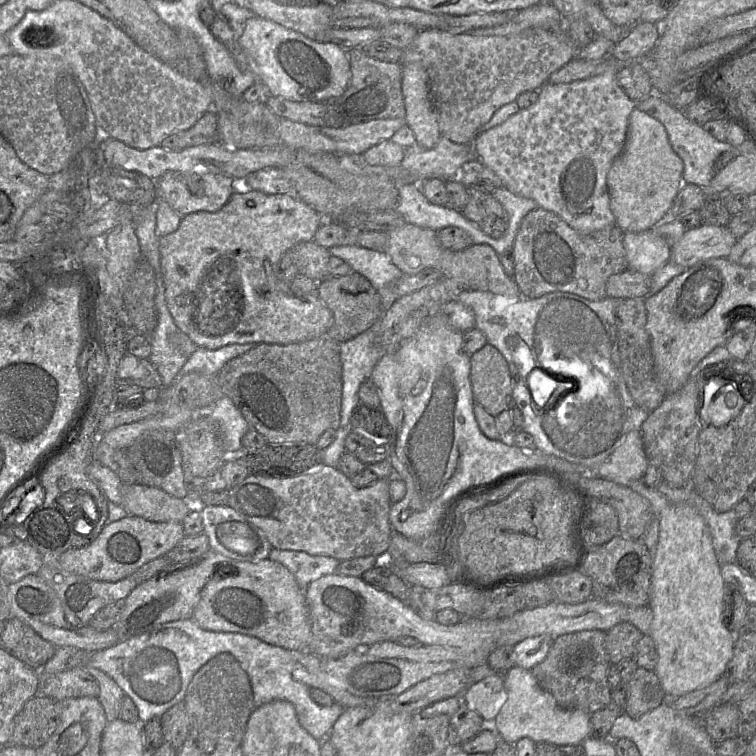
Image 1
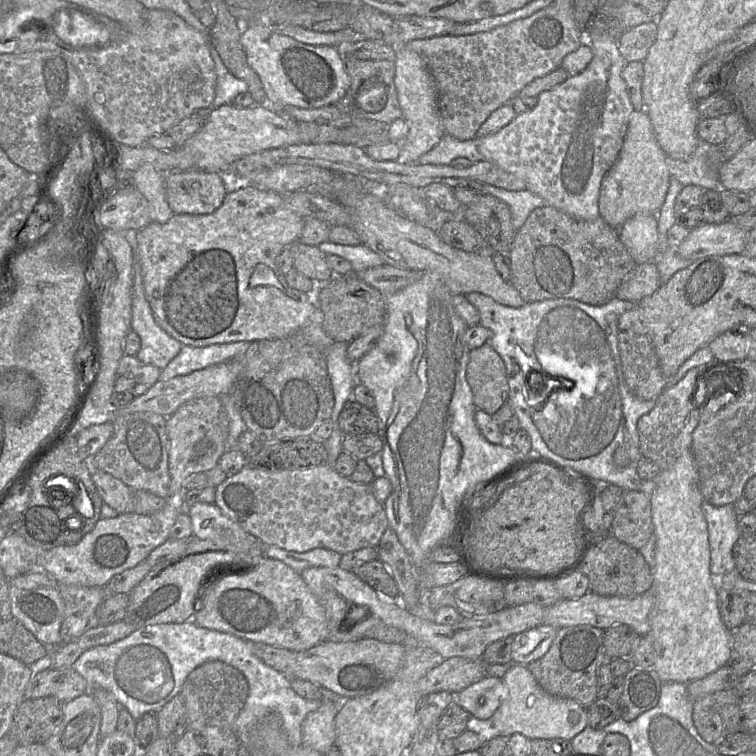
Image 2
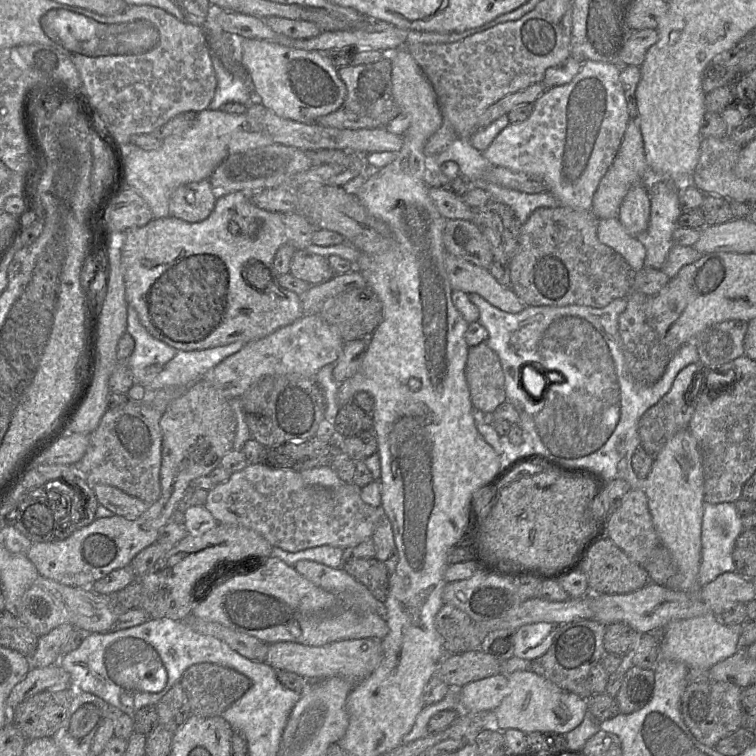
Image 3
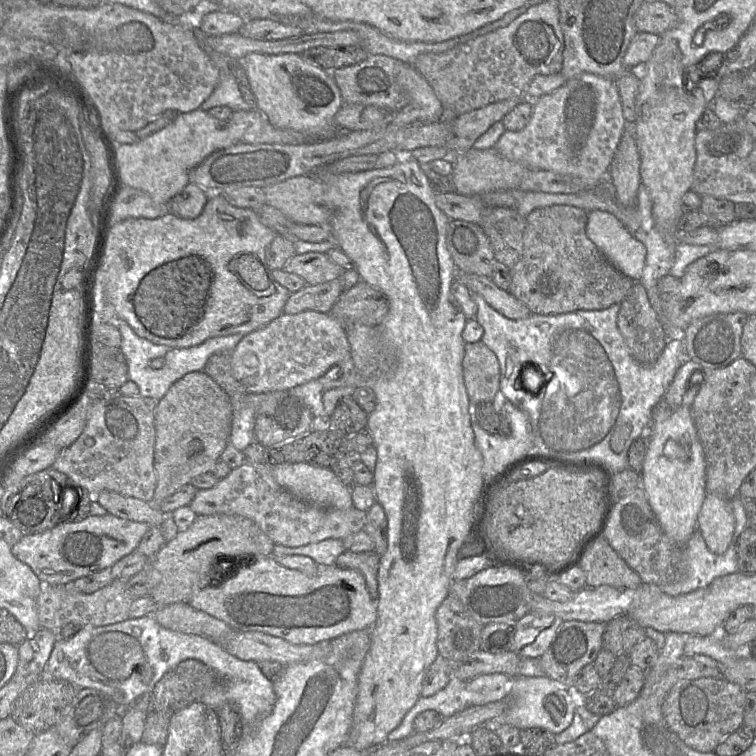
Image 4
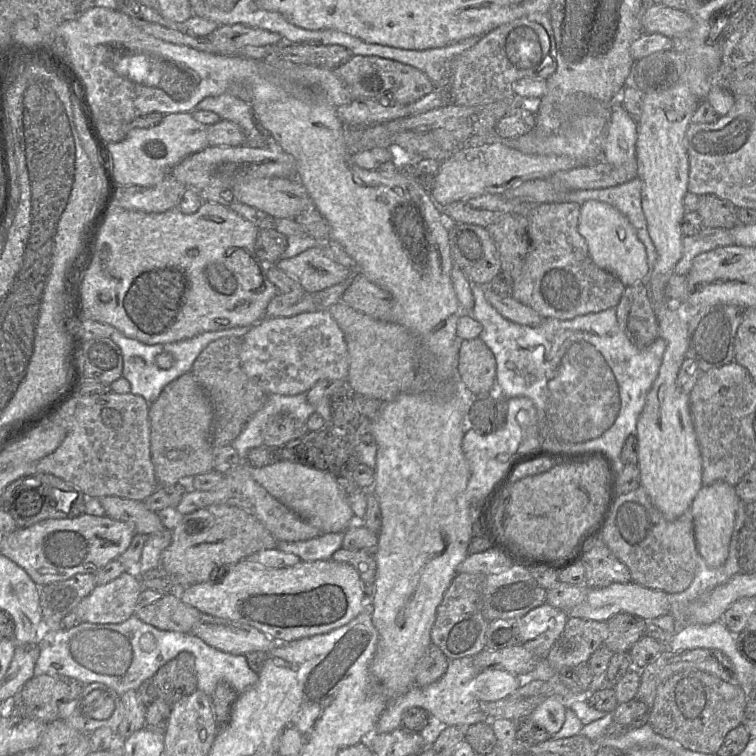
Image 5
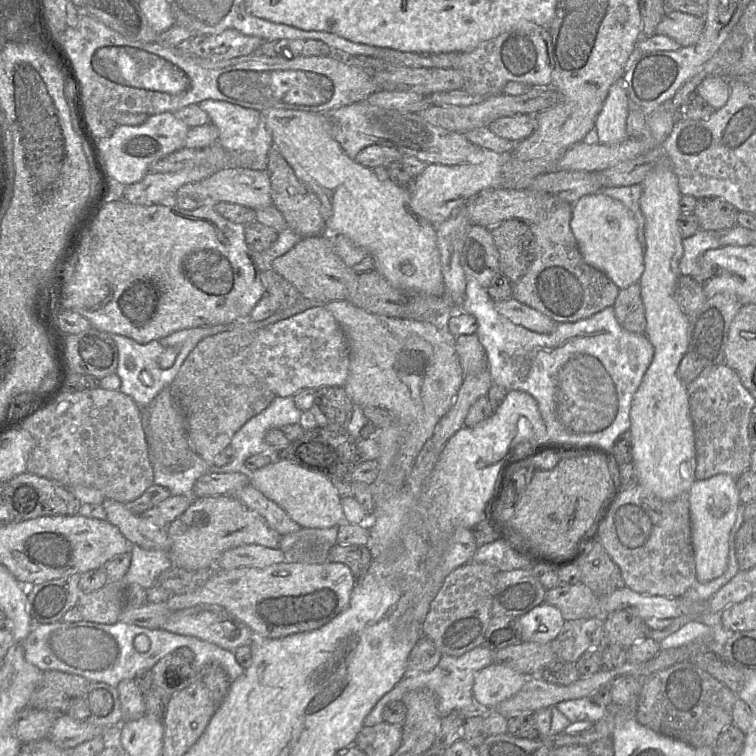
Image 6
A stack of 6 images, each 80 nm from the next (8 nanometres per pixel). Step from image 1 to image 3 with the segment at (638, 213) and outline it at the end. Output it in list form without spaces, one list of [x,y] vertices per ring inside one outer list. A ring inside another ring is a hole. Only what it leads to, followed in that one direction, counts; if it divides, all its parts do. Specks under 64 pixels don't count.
[[[637,117],[630,118],[618,152],[593,194],[590,212],[595,214],[600,220],[618,218],[621,203],[628,190],[634,184],[643,183],[647,190],[659,181],[663,180],[656,176],[646,163],[643,139]]]

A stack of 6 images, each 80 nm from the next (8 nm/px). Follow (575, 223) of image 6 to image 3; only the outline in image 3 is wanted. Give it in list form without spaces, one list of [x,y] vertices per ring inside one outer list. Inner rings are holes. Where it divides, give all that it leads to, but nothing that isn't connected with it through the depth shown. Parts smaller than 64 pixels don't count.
[[[617,218],[599,220],[597,237],[601,243],[620,254],[635,272],[643,269],[646,248],[625,231]]]

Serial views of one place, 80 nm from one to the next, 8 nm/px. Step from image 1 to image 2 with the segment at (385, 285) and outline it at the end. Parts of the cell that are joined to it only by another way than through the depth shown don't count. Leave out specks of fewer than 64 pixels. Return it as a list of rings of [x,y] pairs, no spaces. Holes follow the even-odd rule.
[[[323,242],[317,247],[326,255],[337,255],[348,260],[352,265],[353,273],[361,273],[366,269],[384,264],[378,254],[362,244],[350,246]]]

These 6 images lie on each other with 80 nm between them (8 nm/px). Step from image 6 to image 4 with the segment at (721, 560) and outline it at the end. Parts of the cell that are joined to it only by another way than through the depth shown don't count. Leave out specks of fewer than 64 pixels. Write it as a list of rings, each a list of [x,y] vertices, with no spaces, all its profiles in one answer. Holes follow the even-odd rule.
[[[707,493],[698,515],[697,529],[712,553],[724,554],[735,529],[735,517],[730,500]]]

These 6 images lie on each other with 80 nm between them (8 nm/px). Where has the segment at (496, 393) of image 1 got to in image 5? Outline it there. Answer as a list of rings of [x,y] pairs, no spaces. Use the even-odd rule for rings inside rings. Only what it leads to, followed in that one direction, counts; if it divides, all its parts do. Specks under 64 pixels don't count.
[[[479,337],[460,341],[458,372],[461,382],[475,398],[494,394],[496,361],[492,352]]]

